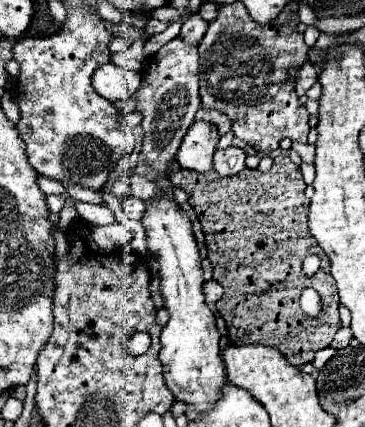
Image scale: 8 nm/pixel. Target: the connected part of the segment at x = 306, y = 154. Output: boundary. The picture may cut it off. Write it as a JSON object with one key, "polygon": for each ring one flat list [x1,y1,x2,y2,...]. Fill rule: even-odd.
{"polygon":[[295,141,293,143,293,149,301,155,301,159,303,161,307,161,307,163,313,163,313,157,315,157,315,145,309,145,309,143,299,143,299,141]]}

